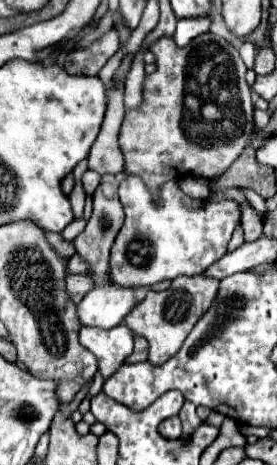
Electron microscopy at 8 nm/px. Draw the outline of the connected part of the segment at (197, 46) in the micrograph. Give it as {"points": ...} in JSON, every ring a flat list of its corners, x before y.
{"points":[[205,32,203,36,191,40,187,48,175,48,171,38,159,38,151,46,151,52,155,54,157,70,143,80,141,106,127,110,125,114,119,134,119,148,125,158,125,174,139,176,149,188,153,200,159,200,159,188,167,180,179,180,181,176,215,180,215,176,221,176,249,144,255,122,251,90,245,82,247,68,239,56,239,50,225,38]]}

